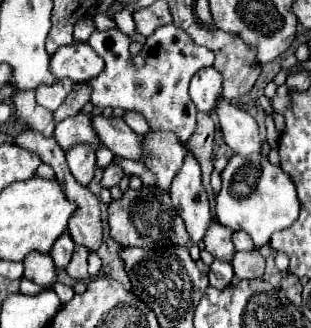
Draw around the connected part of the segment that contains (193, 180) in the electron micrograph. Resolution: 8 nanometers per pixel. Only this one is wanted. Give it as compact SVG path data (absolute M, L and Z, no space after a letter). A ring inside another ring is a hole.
M186 155L182 169L172 181L170 187L172 205L176 207L178 215L184 219L190 239L200 243L212 223L212 213L208 205L206 189L200 181L200 165L194 155Z

